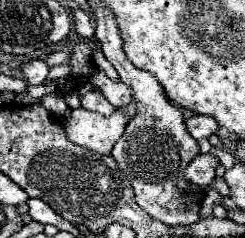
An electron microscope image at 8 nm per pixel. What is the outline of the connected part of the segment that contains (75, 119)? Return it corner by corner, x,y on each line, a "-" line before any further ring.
79,107
73,109
67,117
63,117
69,141
101,155
111,153
115,141
123,135
127,123
129,123
127,109
119,107
111,115
99,115

